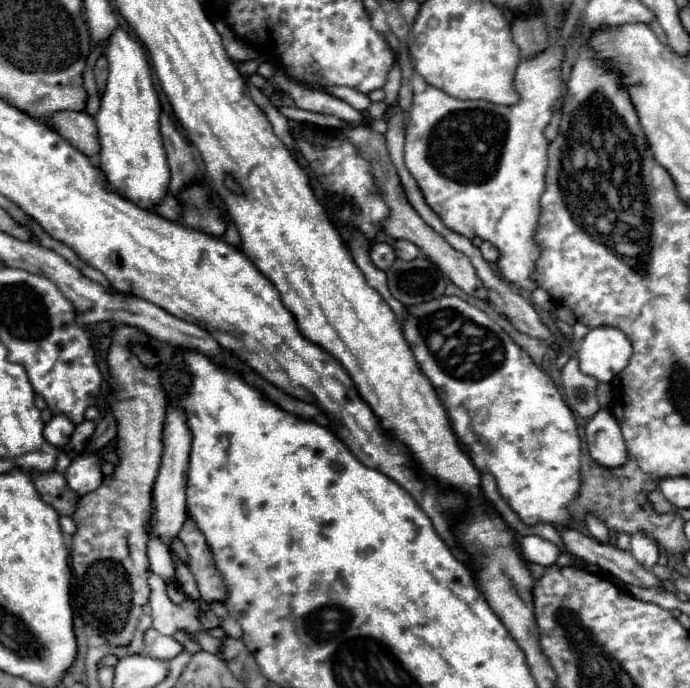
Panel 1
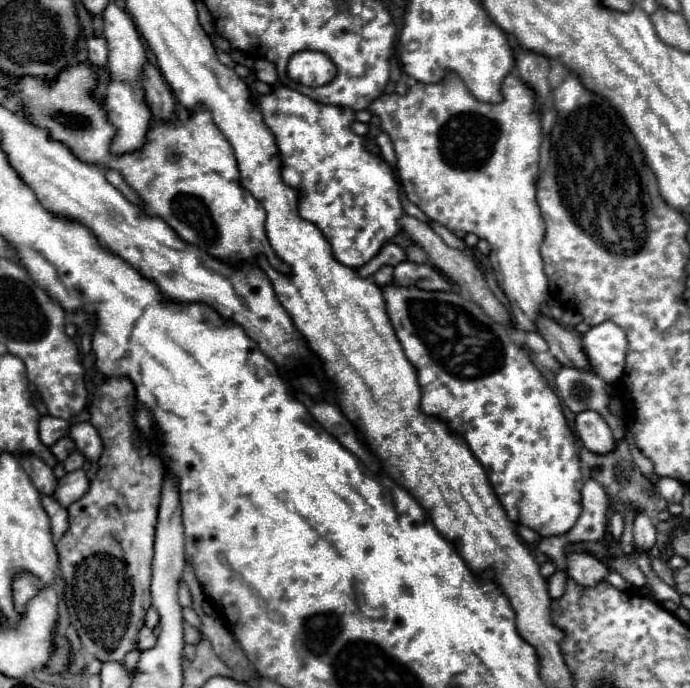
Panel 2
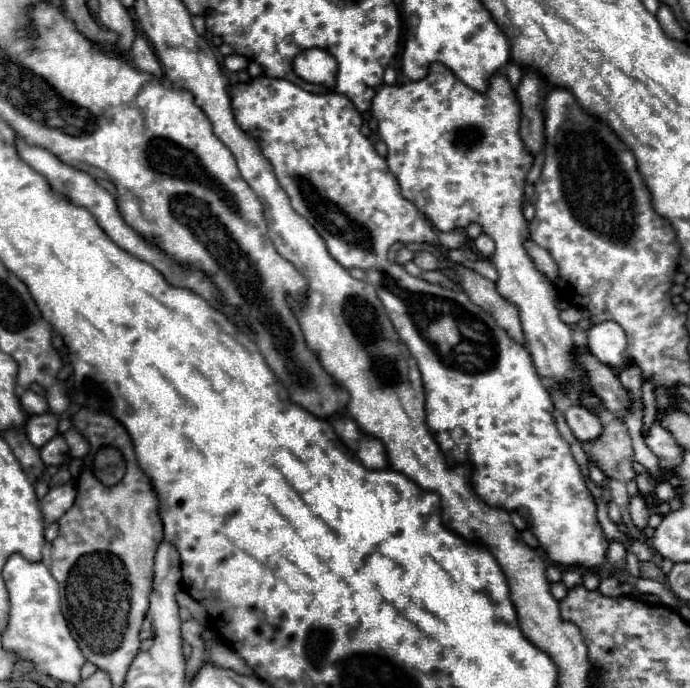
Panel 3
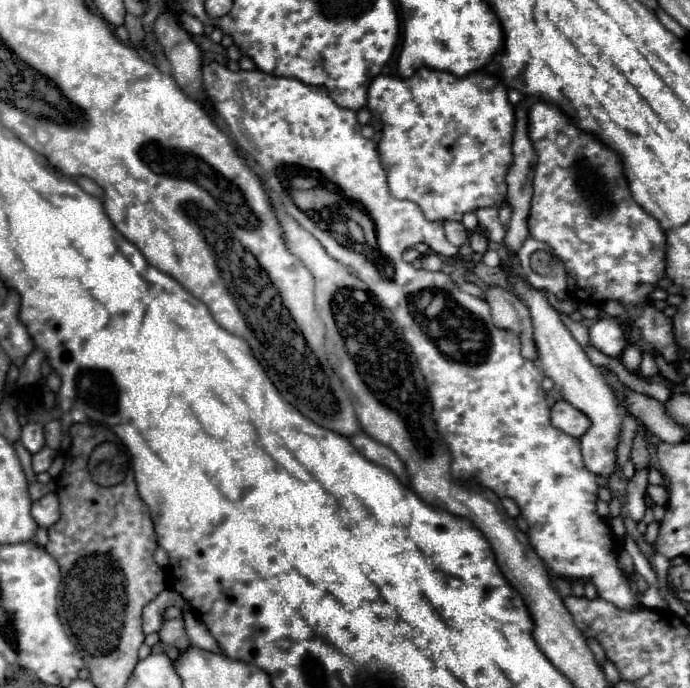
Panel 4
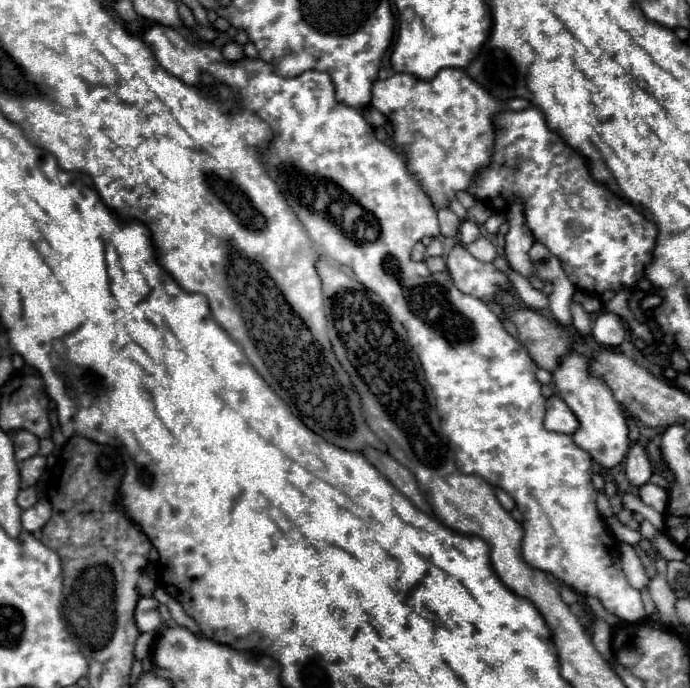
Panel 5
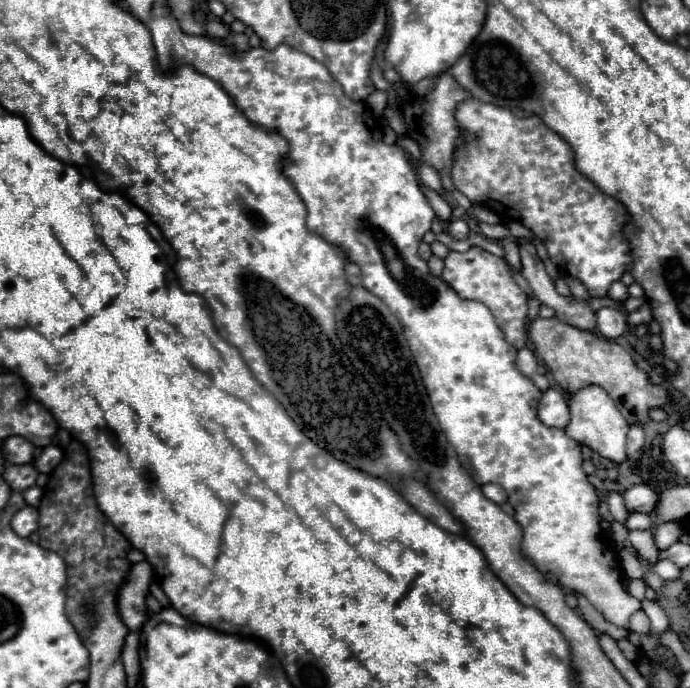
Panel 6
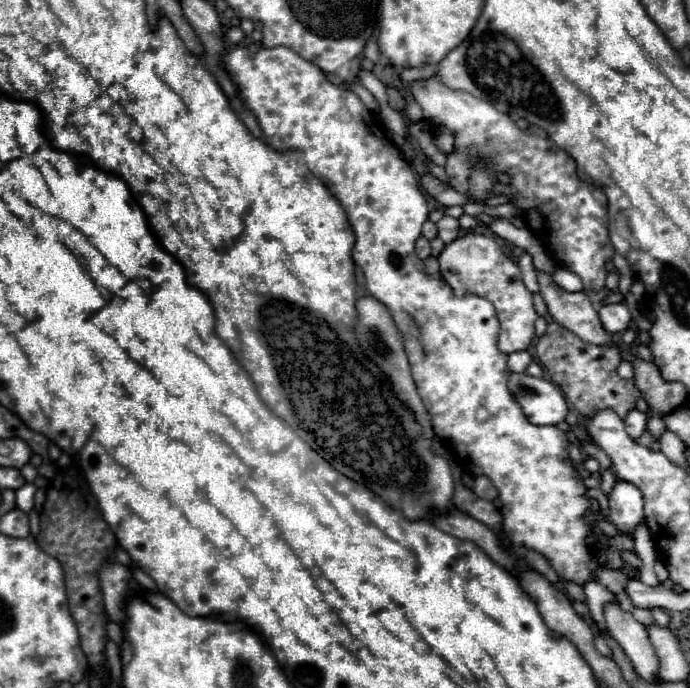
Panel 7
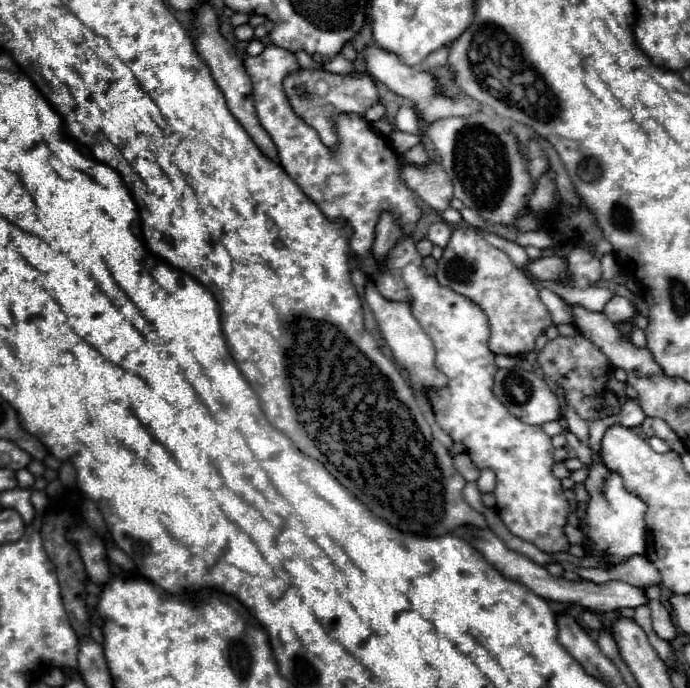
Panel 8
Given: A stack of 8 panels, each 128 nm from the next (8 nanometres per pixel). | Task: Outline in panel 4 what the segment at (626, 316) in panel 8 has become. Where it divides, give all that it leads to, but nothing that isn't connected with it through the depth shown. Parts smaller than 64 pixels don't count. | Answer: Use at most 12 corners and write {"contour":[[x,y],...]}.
{"contour":[[618,318],[590,326],[590,342],[606,356],[620,356],[626,336]]}

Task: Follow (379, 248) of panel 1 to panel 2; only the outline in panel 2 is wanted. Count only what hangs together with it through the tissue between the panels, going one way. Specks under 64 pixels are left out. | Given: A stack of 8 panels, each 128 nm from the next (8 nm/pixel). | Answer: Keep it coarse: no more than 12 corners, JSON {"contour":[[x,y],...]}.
{"contour":[[388,242],[358,274],[368,278],[382,266],[406,260],[400,246]]}

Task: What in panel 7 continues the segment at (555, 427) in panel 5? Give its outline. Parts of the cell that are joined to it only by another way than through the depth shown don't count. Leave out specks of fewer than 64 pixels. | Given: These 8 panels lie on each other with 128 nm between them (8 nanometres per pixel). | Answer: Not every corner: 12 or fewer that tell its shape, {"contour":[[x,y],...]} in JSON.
{"contour":[[510,374],[508,388],[532,424],[568,414],[560,388],[546,378]]}

